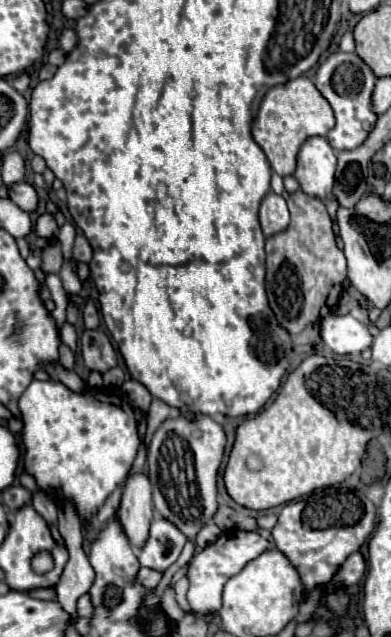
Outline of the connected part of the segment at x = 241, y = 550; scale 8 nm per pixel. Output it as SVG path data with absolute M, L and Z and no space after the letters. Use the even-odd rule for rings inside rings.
M229 529L225 531L213 545L205 547L199 555L191 559L189 567L189 591L187 591L187 601L191 605L191 611L195 613L209 613L209 611L219 611L221 609L221 593L223 585L239 573L251 559L261 555L265 549L269 549L269 541L263 539L255 531L241 531L241 529Z

